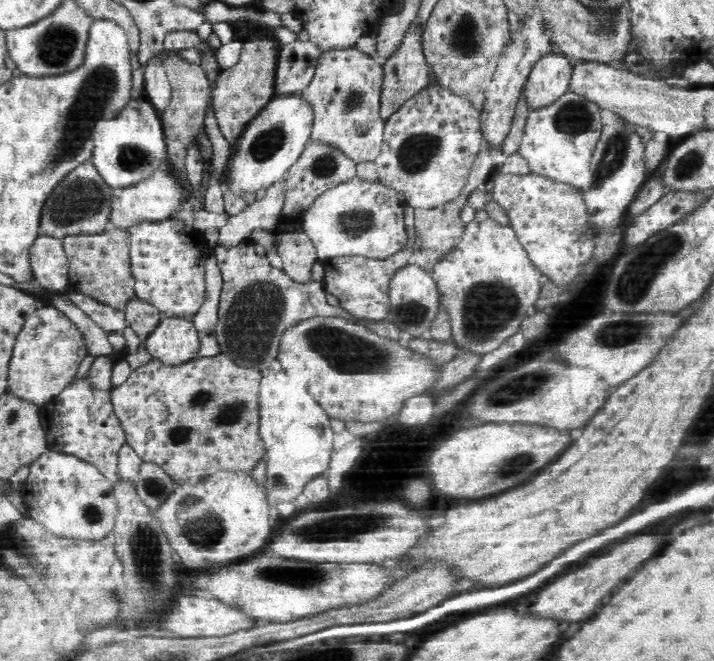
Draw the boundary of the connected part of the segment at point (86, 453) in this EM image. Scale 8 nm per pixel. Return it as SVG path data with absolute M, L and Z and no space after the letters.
M86 378L74 381L59 394L56 400L42 407L41 423L45 427L49 450L62 454L70 454L80 458L84 462L89 462L98 467L102 475L113 483L113 485L119 481L117 471L119 450L127 444L127 441L125 440L123 426L114 412L109 390L100 389L98 386L92 385Z

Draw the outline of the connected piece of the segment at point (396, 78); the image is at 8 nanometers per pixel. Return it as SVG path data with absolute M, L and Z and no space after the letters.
M414 20L410 24L410 28L406 30L404 40L398 46L396 54L386 58L384 65L382 65L385 70L385 78L382 80L381 110L379 112L383 121L390 118L400 106L404 105L404 102L410 101L410 98L414 98L418 92L430 84L429 76L432 73L423 53L422 37L422 26L419 26Z

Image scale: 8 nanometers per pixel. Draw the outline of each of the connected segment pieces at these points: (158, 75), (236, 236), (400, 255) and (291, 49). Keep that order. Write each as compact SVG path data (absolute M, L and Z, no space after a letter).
M155 55L146 64L143 93L143 97L160 113L168 106L170 96L172 96L172 89L170 89L170 83L161 62L162 60Z
M276 182L267 189L266 196L244 208L219 229L218 246L234 247L249 241L254 230L270 231L280 221L286 197L284 182Z
M404 206L404 225L406 226L408 242L404 250L397 252L393 256L385 258L385 260L377 260L376 258L354 255L352 257L328 258L321 261L325 272L324 290L326 293L336 296L339 299L341 308L352 314L356 320L382 321L390 318L390 280L398 270L411 262L414 253L416 239L414 234L414 212L414 208Z
M310 41L282 44L278 54L276 91L279 95L298 94L314 78L323 50Z

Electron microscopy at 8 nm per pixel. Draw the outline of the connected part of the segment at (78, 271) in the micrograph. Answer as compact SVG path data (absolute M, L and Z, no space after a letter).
M111 229L96 234L77 234L62 238L66 257L69 258L69 287L90 295L98 302L115 310L126 310L128 302L135 296L134 277L130 269L131 234L126 229Z

